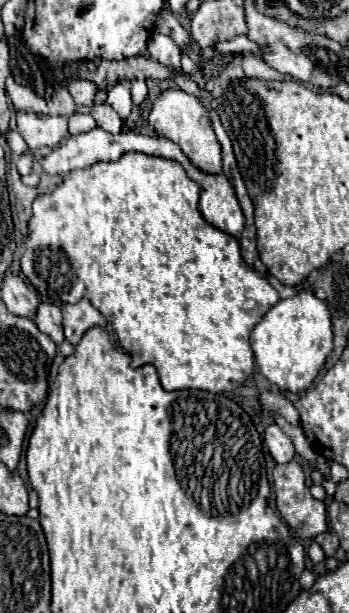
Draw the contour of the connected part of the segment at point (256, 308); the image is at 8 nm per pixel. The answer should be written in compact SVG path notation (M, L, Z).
M125 152L115 162L95 162L89 168L73 170L65 174L63 182L55 186L55 190L39 194L33 200L27 250L21 256L21 274L39 290L43 298L51 300L53 304L77 304L81 298L87 298L113 326L119 348L131 356L131 366L139 368L143 364L153 364L159 372L159 378L165 390L195 388L195 390L207 390L217 394L217 392L231 392L253 374L255 362L253 362L253 350L249 348L249 334L255 328L255 324L259 324L261 318L269 312L269 308L273 308L279 302L279 294L261 276L261 272L247 268L247 264L241 258L241 246L237 238L205 222L205 218L197 208L197 202L199 202L199 186L187 178L187 174L183 172L183 166L175 160L147 156L141 152Z

